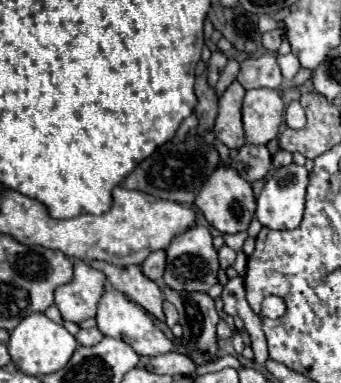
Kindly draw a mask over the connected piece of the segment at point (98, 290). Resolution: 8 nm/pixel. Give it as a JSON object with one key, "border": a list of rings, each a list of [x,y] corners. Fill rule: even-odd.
{"border":[[[76,261],[74,281],[68,285],[60,285],[54,293],[56,307],[60,309],[64,321],[82,323],[84,319],[96,315],[96,305],[104,289],[106,277],[84,261]]]}

